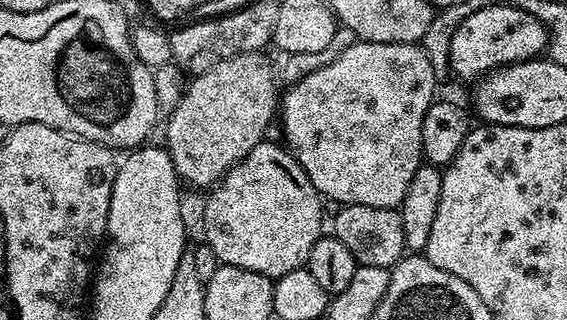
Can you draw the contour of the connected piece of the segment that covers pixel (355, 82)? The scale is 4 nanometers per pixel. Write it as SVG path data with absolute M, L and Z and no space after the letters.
M369 40L352 44L346 50L338 54L329 65L324 65L320 69L306 74L295 84L287 85L288 93L281 95L278 100L278 124L283 129L283 143L286 145L292 157L295 158L306 170L310 182L319 190L321 197L325 201L337 200L337 205L361 204L362 206L378 206L379 208L399 209L402 198L410 186L410 180L419 170L422 163L422 124L426 112L433 104L436 95L436 84L438 78L430 66L430 58L424 52L419 43L414 44L375 44Z

